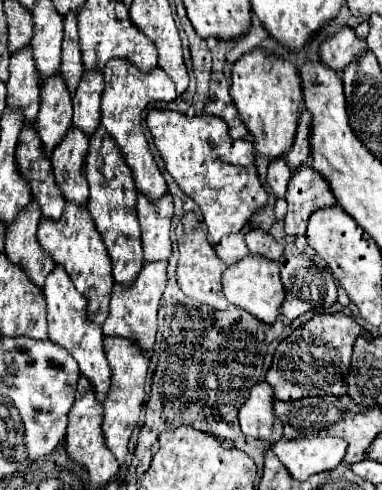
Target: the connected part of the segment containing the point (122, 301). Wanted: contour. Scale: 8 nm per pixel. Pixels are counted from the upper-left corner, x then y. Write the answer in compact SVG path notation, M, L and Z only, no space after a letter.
M150 261L150 263L144 263L140 275L134 279L132 285L124 285L124 283L114 285L112 301L110 301L110 315L102 325L104 335L128 337L132 341L138 341L142 345L142 349L152 353L158 305L160 305L162 293L166 289L166 269L168 269L168 261Z

